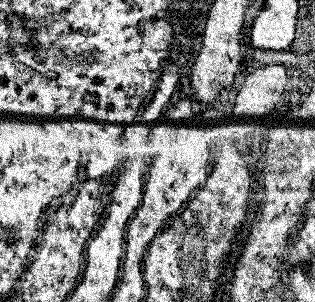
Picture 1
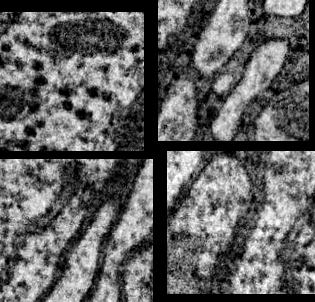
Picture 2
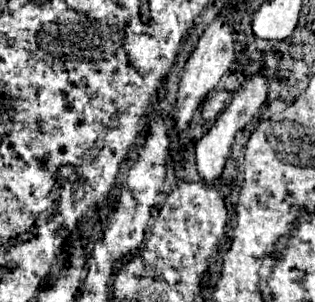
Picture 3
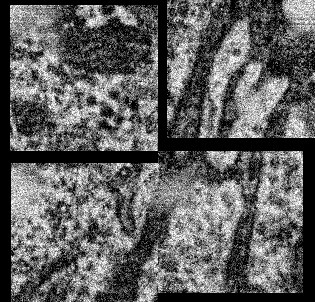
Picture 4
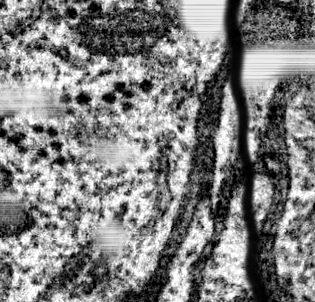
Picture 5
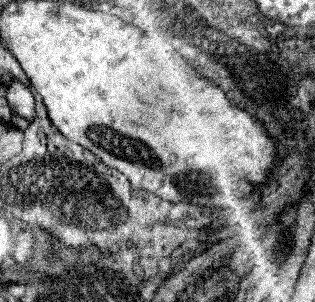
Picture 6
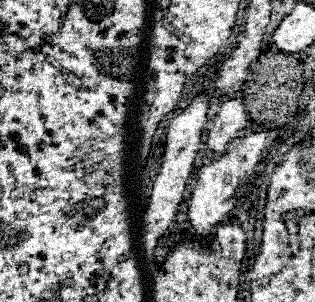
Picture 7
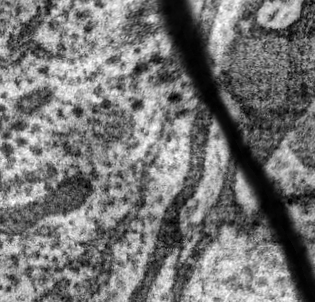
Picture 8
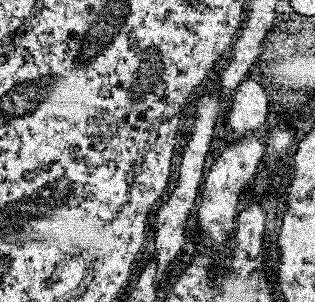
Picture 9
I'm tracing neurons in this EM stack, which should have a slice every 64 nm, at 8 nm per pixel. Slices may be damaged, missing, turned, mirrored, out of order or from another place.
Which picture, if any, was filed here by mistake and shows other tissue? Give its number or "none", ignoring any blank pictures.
6

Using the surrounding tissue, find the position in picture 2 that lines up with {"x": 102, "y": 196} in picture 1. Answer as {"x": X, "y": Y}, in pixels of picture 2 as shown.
{"x": 80, "y": 210}

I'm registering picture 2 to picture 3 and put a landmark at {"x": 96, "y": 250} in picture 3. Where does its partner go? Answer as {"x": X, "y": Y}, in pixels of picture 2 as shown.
{"x": 112, "y": 244}

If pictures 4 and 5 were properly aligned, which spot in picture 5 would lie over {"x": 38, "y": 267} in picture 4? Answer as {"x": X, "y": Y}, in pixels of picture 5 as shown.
{"x": 65, "y": 246}

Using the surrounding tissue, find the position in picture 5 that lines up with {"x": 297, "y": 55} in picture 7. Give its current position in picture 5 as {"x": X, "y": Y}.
{"x": 295, "y": 2}

